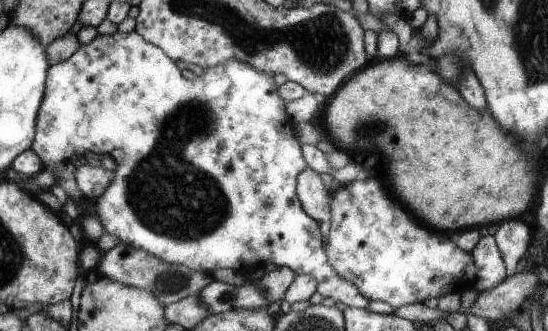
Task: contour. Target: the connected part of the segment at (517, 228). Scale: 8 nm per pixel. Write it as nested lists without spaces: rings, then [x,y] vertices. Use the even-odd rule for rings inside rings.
[[[510,219],[498,224],[493,239],[505,265],[505,275],[515,274],[515,265],[521,259],[527,245],[528,228],[525,222]]]

